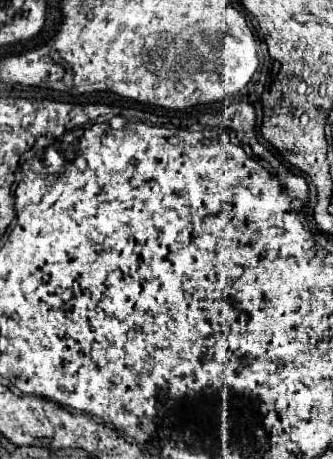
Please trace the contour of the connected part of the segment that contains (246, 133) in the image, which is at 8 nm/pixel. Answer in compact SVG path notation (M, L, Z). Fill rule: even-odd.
M240 105L238 107L238 111L234 115L232 129L236 131L236 137L240 139L240 143L246 143L250 147L260 145L256 141L256 135L254 135L254 109L250 105Z

